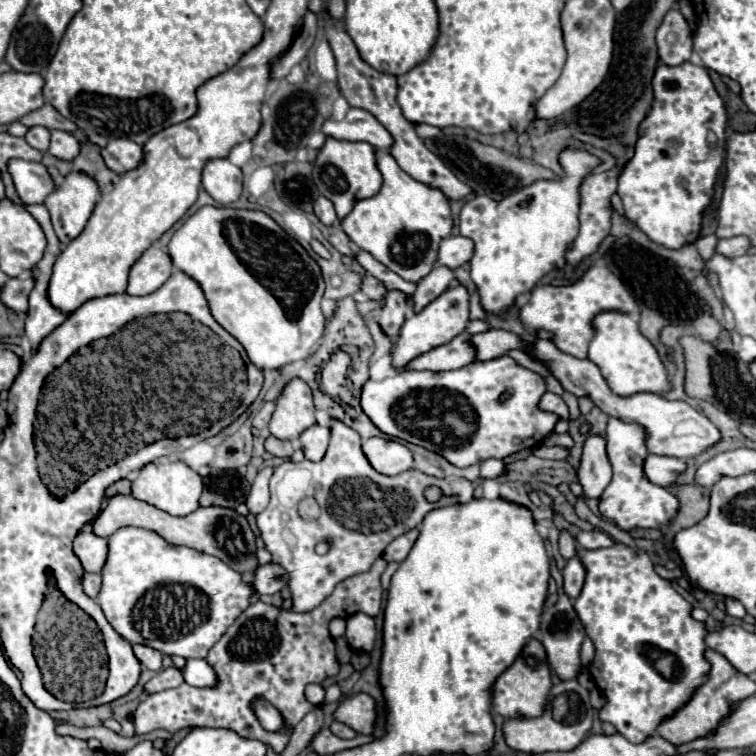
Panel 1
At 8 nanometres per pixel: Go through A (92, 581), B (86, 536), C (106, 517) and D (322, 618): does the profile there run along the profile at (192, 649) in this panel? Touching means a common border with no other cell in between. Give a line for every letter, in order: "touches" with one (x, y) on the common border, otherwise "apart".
A: touches (101, 585)
B: touches (106, 555)
C: touches (179, 545)
D: touches (228, 627)

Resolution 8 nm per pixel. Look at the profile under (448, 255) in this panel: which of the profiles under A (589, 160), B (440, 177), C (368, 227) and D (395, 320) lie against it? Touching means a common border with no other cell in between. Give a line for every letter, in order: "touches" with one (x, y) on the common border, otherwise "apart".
A: touches (473, 243)
B: apart
C: touches (438, 247)
D: apart

